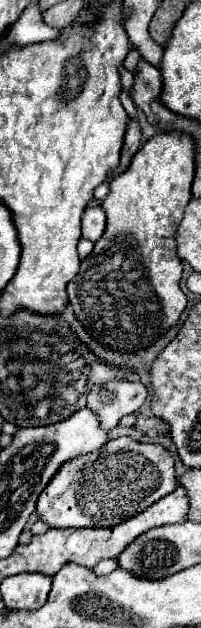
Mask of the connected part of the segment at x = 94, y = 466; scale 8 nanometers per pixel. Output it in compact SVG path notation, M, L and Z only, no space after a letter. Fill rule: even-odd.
M119 437L89 455L65 463L41 493L37 513L51 527L113 527L145 511L173 489L175 471L167 449Z

